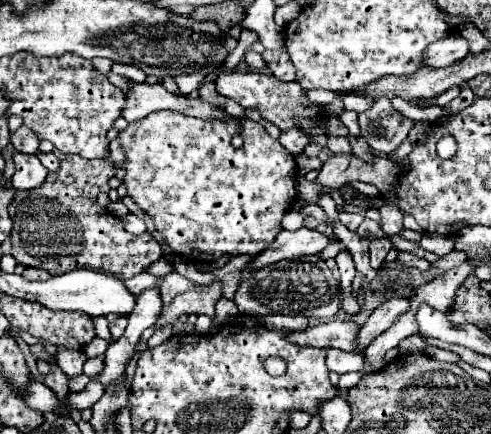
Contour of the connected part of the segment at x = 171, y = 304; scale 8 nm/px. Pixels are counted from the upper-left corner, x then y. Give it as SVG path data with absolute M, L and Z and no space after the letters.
M171 272L161 282L163 314L157 320L157 328L173 324L181 314L207 314L213 318L215 302L223 296L221 282L215 280L211 286L195 286L185 276Z

